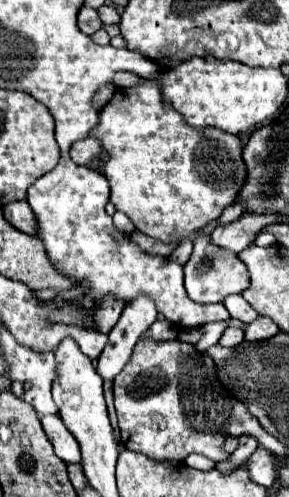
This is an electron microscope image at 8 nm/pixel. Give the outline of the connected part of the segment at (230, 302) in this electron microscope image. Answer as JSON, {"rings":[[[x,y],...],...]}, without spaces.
{"rings":[[[227,295],[225,301],[223,301],[223,305],[227,307],[227,311],[229,311],[229,315],[233,319],[243,321],[245,325],[253,323],[257,319],[257,311],[243,299],[243,295]]]}

